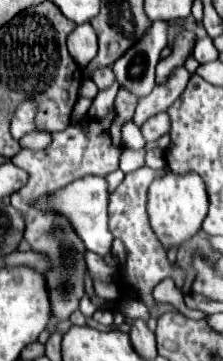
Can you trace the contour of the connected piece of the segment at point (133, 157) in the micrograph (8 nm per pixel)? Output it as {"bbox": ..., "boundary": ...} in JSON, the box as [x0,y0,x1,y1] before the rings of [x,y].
{"bbox":[120,150,144,174],"boundary":[[[124,150],[122,152],[122,160],[120,160],[120,170],[124,172],[124,174],[128,174],[128,172],[134,172],[134,170],[138,170],[140,166],[144,166],[144,150],[140,150],[140,152],[134,152],[134,150]]]}

